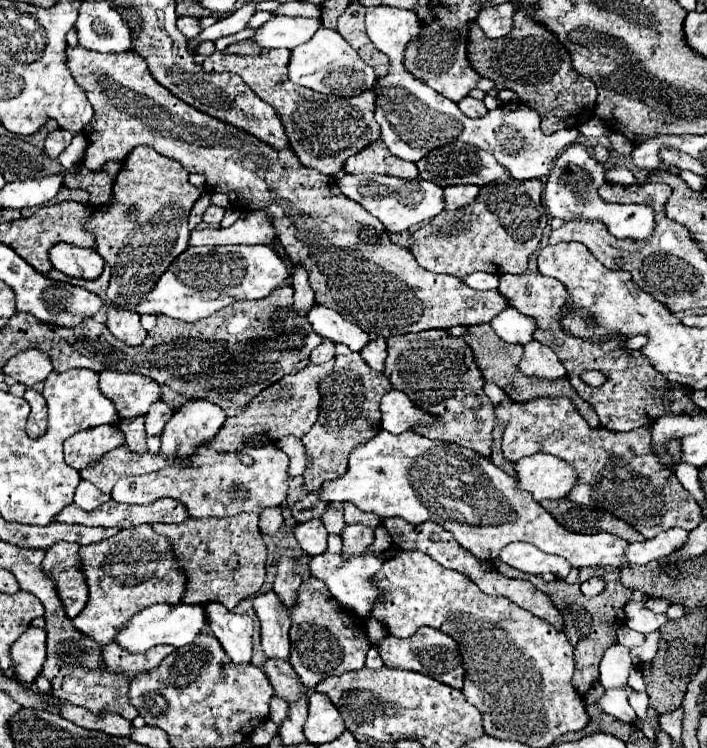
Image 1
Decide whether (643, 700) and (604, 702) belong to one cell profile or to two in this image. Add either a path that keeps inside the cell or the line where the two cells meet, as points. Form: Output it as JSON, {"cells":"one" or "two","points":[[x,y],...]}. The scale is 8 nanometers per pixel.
{"cells":"two","points":[[629,689],[628,700],[629,703],[633,706],[633,709],[636,711],[639,721]]}

